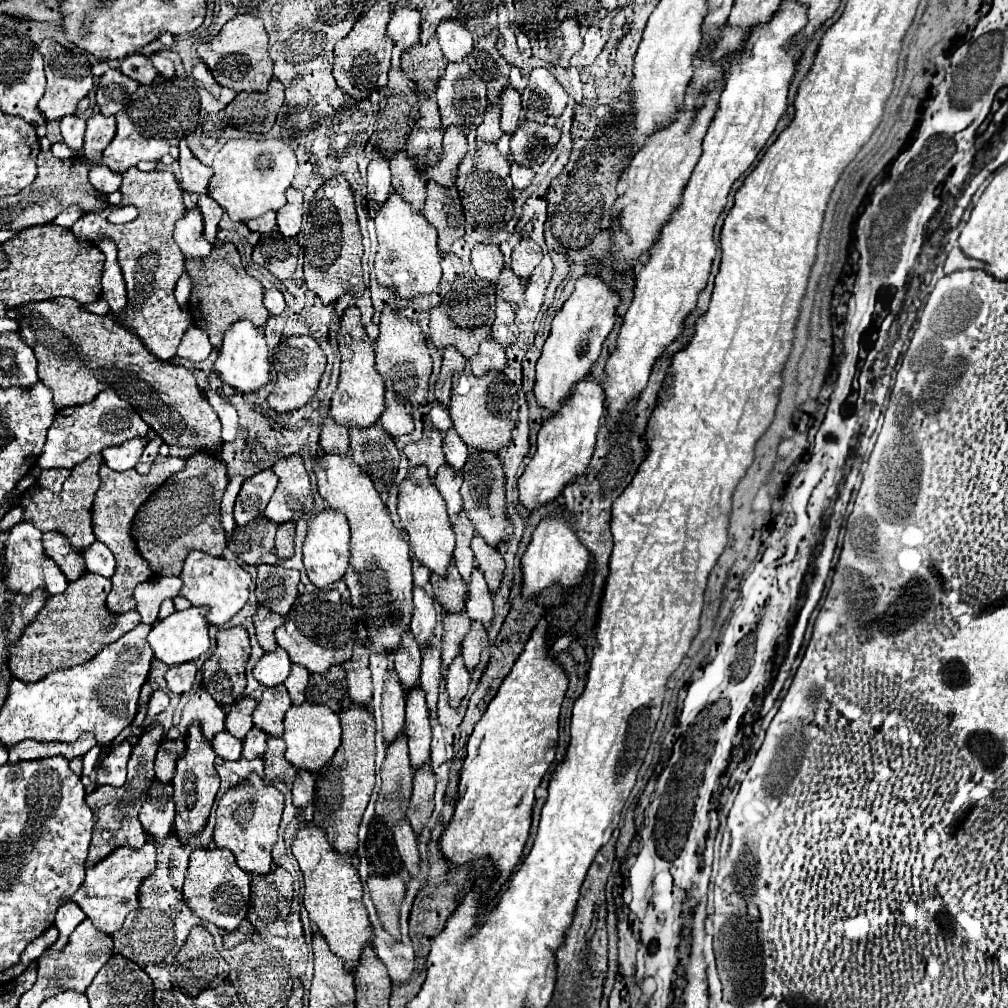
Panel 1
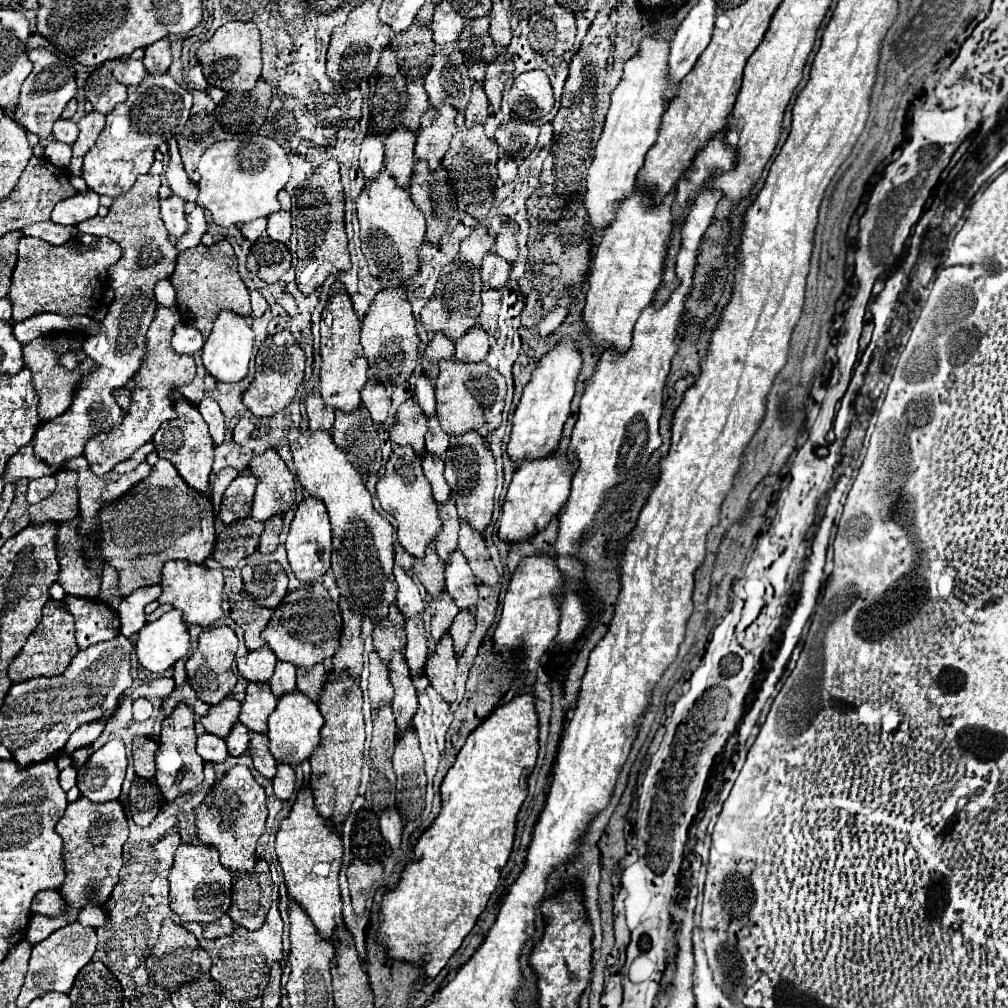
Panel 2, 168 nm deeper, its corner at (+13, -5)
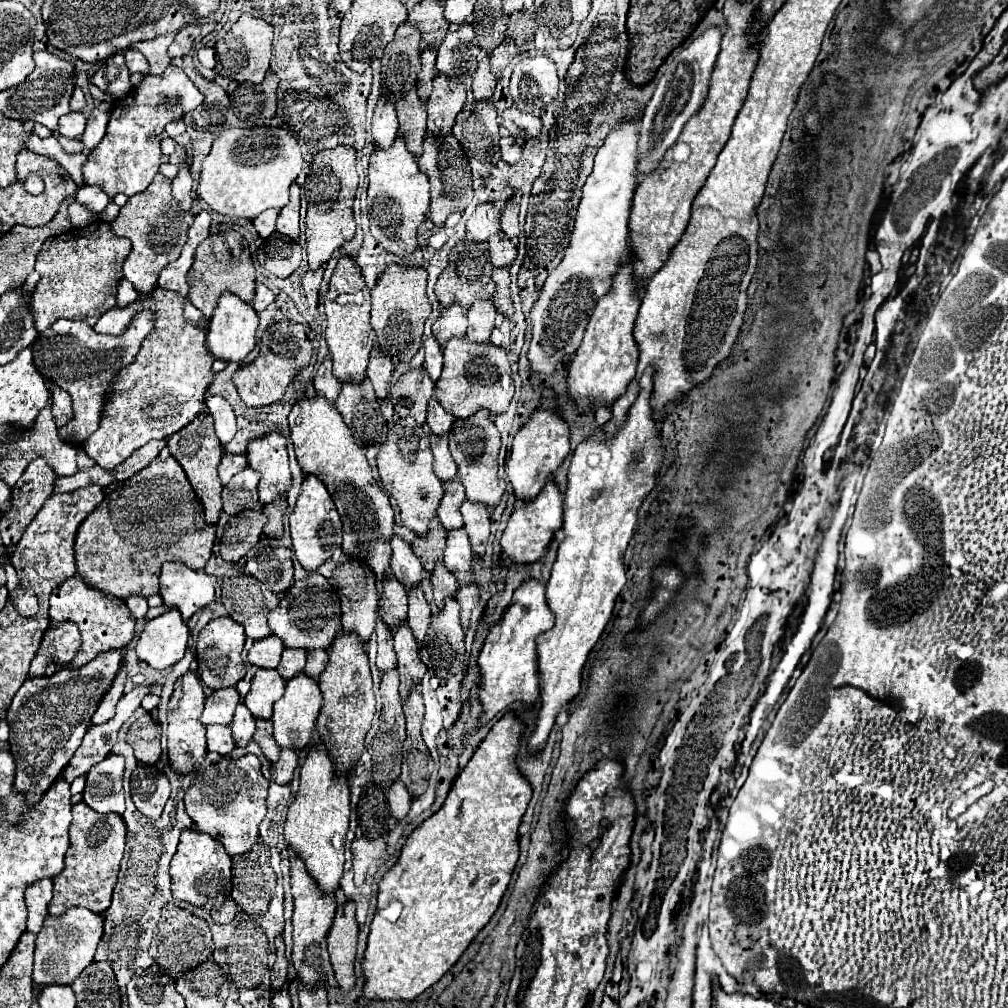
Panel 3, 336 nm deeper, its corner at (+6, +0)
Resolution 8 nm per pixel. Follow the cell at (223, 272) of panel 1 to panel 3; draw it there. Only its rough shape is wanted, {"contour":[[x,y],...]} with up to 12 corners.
{"contour":[[236,230],[208,236],[188,298],[208,320],[226,290],[252,302],[250,250]]}

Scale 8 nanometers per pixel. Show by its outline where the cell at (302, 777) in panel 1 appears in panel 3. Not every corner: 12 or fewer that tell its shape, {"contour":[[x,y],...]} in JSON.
{"contour":[[282,748],[270,776],[276,784],[288,784],[298,764],[296,752]]}

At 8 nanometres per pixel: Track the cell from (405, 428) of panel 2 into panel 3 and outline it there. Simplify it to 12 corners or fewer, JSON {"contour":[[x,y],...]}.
{"contour":[[424,366],[410,368],[390,388],[400,414],[426,422],[434,382]]}

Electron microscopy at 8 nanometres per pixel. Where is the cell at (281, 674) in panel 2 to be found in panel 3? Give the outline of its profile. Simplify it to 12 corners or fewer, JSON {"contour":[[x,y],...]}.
{"contour":[[286,648],[278,664],[284,680],[304,670],[306,650]]}

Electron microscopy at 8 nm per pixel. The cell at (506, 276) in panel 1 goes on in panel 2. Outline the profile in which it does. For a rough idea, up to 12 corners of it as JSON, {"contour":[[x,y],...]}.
{"contour":[[487,255],[481,279],[491,289],[505,289],[511,265],[497,255]]}

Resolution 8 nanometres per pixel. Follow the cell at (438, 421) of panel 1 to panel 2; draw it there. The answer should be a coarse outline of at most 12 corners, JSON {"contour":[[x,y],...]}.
{"contour":[[417,379],[415,397],[427,419],[435,417],[433,381]]}

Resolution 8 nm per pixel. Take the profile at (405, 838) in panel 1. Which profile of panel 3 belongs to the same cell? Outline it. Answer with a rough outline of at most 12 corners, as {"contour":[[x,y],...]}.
{"contour":[[396,780],[388,788],[390,812],[402,820],[412,796],[406,786]]}

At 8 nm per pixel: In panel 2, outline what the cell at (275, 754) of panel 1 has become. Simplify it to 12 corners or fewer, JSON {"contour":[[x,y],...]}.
{"contour":[[251,733],[249,755],[255,769],[273,779],[277,761],[269,753],[269,737]]}

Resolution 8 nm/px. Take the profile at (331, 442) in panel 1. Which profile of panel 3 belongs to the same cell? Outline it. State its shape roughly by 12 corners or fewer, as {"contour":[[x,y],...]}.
{"contour":[[332,358],[320,364],[314,376],[316,394],[326,396],[332,404],[340,384],[332,374]]}

